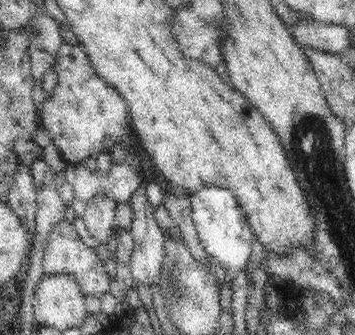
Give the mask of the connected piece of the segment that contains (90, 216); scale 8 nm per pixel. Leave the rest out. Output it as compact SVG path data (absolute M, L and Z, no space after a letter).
M98 193L87 203L82 218L89 235L99 243L106 244L111 239L112 228L116 225L115 208L117 204L117 201L107 193Z

